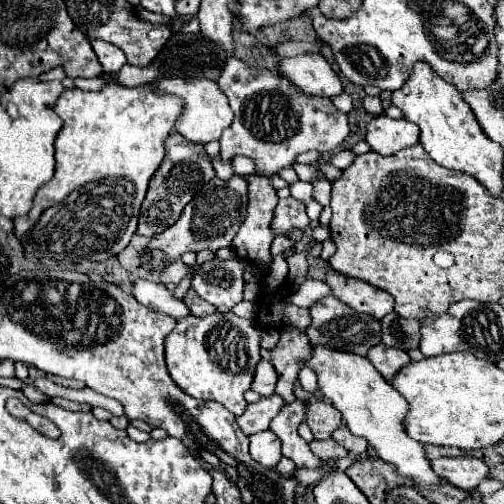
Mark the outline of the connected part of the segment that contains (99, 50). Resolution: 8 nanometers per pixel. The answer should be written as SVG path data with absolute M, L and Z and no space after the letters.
M92 40L92 48L94 48L100 64L104 66L104 72L118 72L126 64L124 52L120 52L120 48L116 48L108 42Z

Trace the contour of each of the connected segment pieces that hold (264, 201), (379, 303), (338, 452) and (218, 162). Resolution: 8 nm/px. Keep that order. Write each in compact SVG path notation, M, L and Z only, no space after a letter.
M248 174L248 208L246 218L232 242L236 254L244 260L270 262L270 244L274 240L268 222L272 220L272 208L278 204L276 190L270 178L260 174Z
M328 268L324 282L330 286L332 294L338 300L342 300L348 308L352 308L356 312L364 312L364 314L370 314L376 320L380 320L382 316L386 316L388 312L394 310L392 296L364 280L346 278L340 272Z
M328 438L328 440L312 440L308 442L310 450L320 458L320 460L328 460L328 458L342 458L346 456L348 452L336 444L336 440Z
M216 156L216 158L212 158L212 166L214 166L214 170L216 170L216 176L218 176L220 180L230 180L230 178L234 176L232 160L224 162L220 156Z

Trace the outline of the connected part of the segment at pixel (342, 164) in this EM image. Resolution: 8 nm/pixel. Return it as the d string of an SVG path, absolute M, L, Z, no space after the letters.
M342 152L342 154L338 154L338 156L330 156L328 158L328 162L330 164L334 164L334 166L338 166L340 170L344 170L344 168L348 168L350 164L352 164L352 160L354 160L356 156L354 154L350 154L350 152Z

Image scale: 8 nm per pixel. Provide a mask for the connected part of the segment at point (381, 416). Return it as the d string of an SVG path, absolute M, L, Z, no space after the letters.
M320 344L312 346L312 356L304 362L304 366L318 374L320 392L342 414L342 420L354 432L354 436L364 436L384 462L394 464L400 474L412 476L420 488L446 484L432 472L428 458L424 458L424 446L410 440L410 436L404 432L402 420L408 414L408 402L380 376L380 372L376 372L376 368L372 368L372 364L368 364L364 356L330 350L328 346Z

